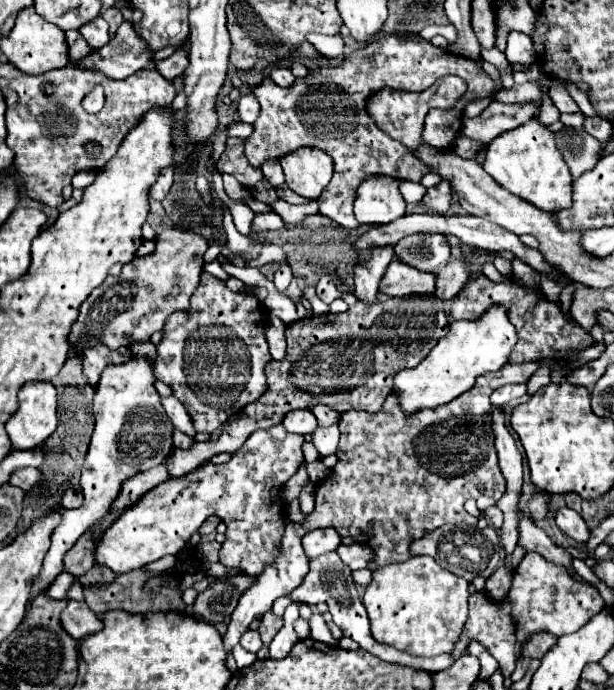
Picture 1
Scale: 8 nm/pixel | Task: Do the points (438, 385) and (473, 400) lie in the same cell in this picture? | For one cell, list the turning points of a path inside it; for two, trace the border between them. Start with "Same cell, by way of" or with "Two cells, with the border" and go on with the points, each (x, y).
Two cells, with the border (425, 410), (434, 410), (435, 408), (446, 406), (448, 403), (454, 402), (454, 399), (457, 399), (460, 395), (473, 390), (474, 387)

